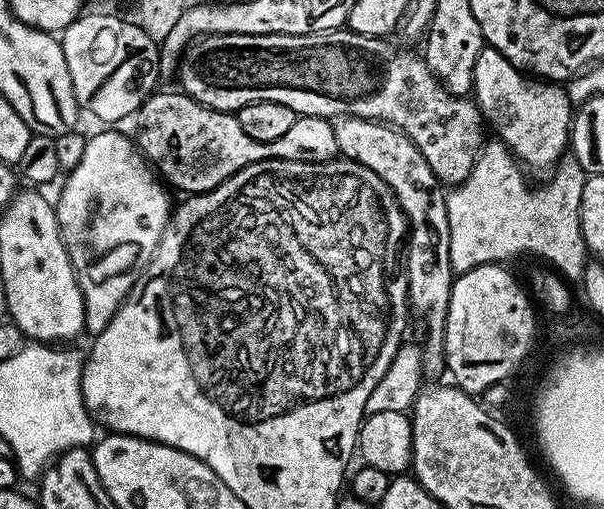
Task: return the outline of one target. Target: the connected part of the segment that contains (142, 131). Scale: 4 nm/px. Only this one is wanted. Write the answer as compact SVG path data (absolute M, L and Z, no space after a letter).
M181 91L161 92L154 92L137 110L135 144L154 170L174 190L182 189L182 194L205 193L256 161L270 161L273 157L331 161L338 156L333 122L328 117L298 116L297 121L291 123L287 135L274 141L260 141L251 139L251 135L239 127L232 112L209 109Z

